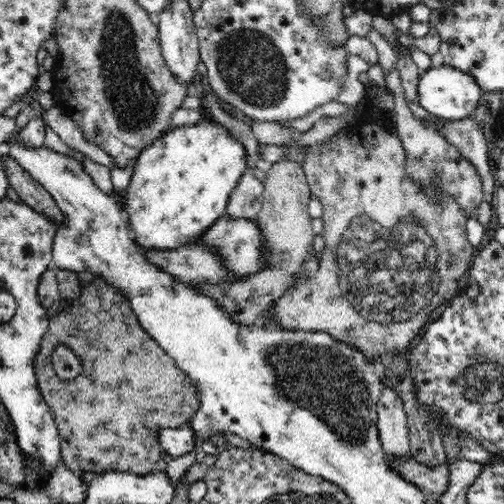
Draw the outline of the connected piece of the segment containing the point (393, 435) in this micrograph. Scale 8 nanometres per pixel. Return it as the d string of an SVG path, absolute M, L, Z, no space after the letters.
M385 385L377 409L377 427L384 454L387 458L412 456L407 415L402 399L390 385Z

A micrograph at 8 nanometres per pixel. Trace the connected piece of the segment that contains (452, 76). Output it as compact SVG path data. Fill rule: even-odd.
M445 64L420 74L417 91L420 106L430 114L446 120L460 120L472 115L483 94L473 75Z

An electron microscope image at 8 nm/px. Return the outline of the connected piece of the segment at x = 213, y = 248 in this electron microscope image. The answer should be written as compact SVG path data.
M227 214L220 215L211 226L207 227L191 242L194 246L203 246L207 252L218 256L222 261L222 267L228 275L232 275L238 281L244 282L246 278L254 274L261 273L262 270L269 268L269 251L266 249L266 238L264 231L254 219L248 218L229 218Z

